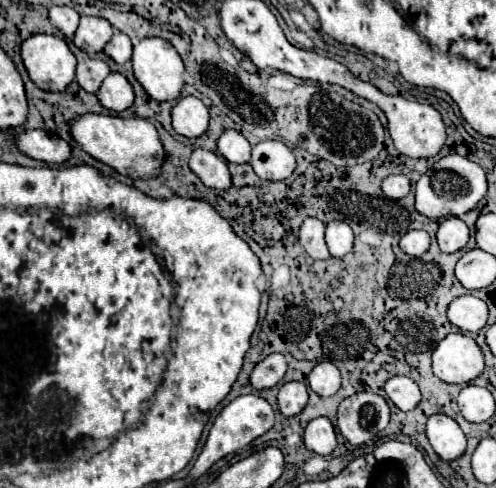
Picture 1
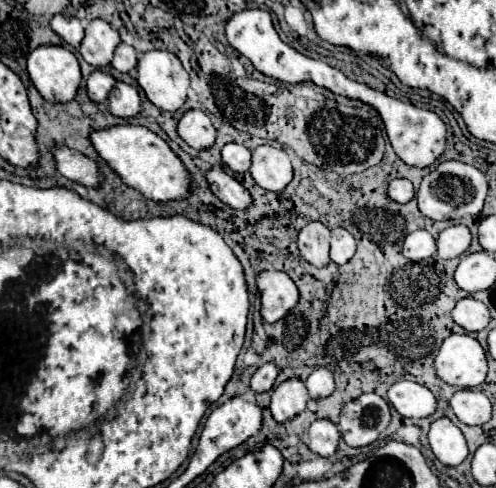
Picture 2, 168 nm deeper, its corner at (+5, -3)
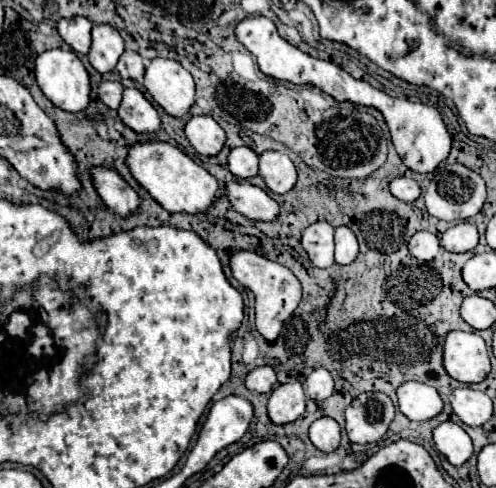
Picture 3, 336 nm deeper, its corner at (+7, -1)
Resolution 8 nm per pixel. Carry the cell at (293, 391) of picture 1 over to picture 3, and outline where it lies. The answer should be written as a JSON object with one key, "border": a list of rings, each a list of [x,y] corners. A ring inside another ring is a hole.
{"border":[[[287,382],[287,384],[279,384],[271,396],[269,396],[269,418],[275,424],[289,424],[293,420],[297,420],[303,412],[305,412],[305,390],[301,382]]]}

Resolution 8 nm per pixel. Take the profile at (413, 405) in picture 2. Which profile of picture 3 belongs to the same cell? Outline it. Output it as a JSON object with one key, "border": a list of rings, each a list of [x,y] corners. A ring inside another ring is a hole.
{"border":[[[403,382],[397,388],[399,410],[409,420],[431,420],[443,410],[443,400],[433,386],[421,382]]]}

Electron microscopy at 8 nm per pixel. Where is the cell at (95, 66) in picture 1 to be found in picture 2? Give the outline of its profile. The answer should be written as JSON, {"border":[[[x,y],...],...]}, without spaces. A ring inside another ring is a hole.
{"border":[[[95,70],[89,80],[87,80],[87,94],[93,102],[107,102],[107,96],[111,92],[111,88],[115,86],[115,78],[107,72],[101,72],[101,70]]]}

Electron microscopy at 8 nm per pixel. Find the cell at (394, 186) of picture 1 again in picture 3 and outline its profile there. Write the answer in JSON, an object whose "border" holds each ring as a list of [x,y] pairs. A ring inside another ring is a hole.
{"border":[[[395,178],[391,184],[389,184],[389,190],[395,198],[403,200],[403,202],[413,202],[421,196],[421,188],[415,180],[411,178]]]}

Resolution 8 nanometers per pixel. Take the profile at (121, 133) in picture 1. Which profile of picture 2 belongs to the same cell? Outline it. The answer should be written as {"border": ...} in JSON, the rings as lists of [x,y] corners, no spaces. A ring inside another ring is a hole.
{"border":[[[113,126],[109,130],[97,130],[91,132],[91,142],[95,150],[101,154],[101,158],[121,176],[121,180],[127,186],[139,190],[145,198],[155,202],[171,202],[171,200],[183,200],[191,194],[191,174],[181,162],[181,158],[169,148],[169,144],[161,136],[147,130],[145,126]]]}

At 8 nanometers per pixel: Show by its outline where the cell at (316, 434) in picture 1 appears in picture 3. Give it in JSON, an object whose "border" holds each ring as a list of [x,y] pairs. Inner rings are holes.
{"border":[[[317,418],[311,428],[309,428],[309,438],[313,442],[313,446],[321,452],[333,452],[339,446],[341,440],[341,432],[339,432],[339,424],[333,418]]]}

